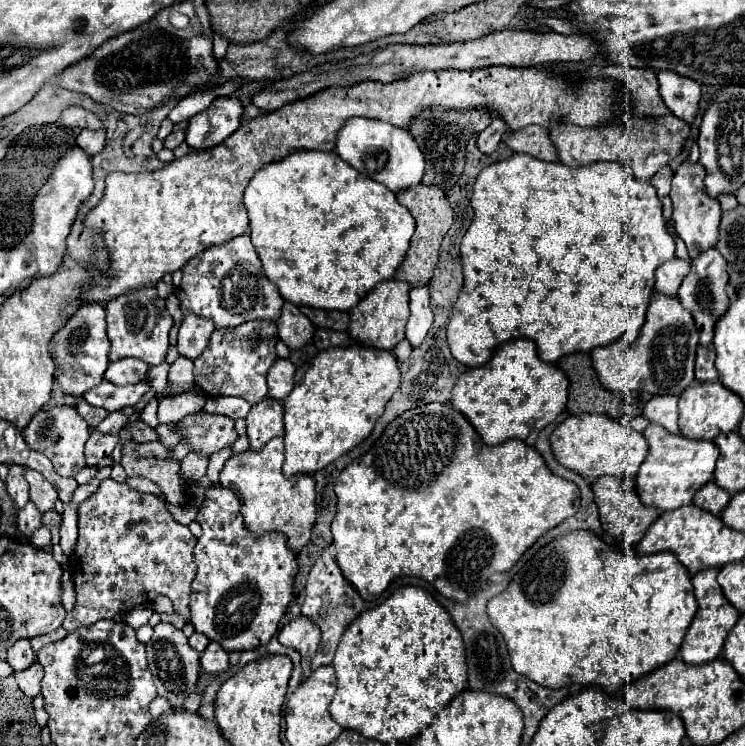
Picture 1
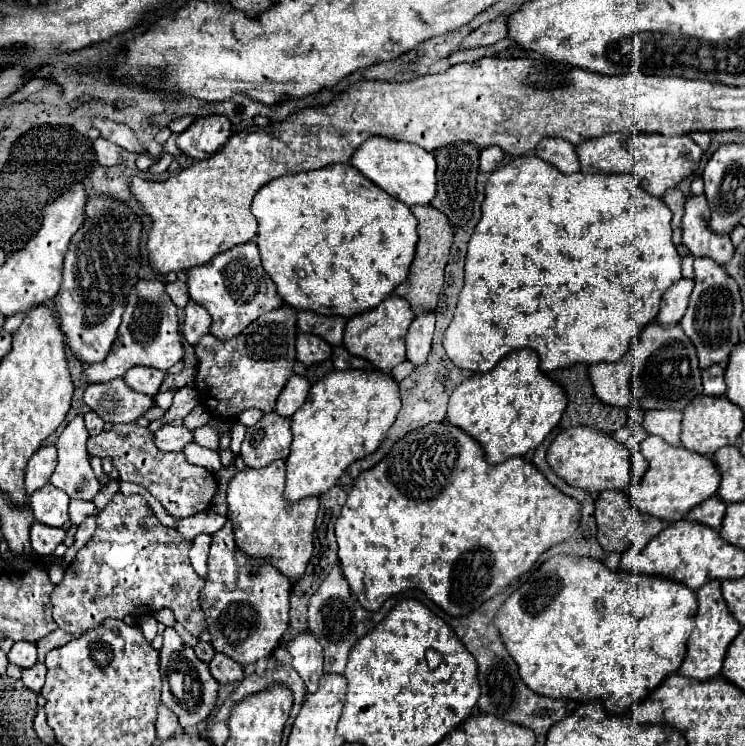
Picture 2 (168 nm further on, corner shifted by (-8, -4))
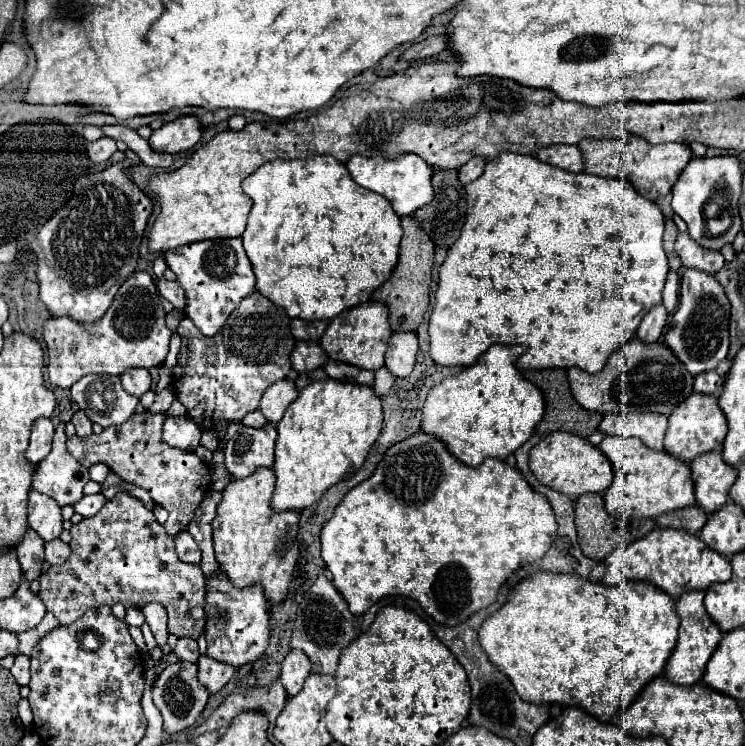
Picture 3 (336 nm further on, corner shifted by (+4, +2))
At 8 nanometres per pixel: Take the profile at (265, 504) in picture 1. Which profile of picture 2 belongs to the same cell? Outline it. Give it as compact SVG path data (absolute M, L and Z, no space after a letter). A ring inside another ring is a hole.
M276 460L264 468L244 468L228 484L228 518L234 526L236 546L252 558L272 558L276 568L296 582L312 556L312 532L318 512L318 498L302 498L290 504L284 498L286 462Z

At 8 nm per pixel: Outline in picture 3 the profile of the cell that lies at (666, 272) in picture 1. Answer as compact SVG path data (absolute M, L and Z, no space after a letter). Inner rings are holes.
M660 304L660 306L652 308L652 310L644 316L644 320L642 320L642 324L640 324L638 332L636 332L636 338L638 338L638 340L644 340L644 344L654 344L654 342L658 342L660 336L662 336L662 332L664 332L664 328L666 328L666 322L668 322L668 312L666 312L666 308Z

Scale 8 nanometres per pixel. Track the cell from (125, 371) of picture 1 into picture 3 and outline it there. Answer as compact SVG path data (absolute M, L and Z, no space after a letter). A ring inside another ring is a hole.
M144 368L128 370L120 376L120 380L122 380L124 390L136 398L140 398L142 394L146 394L150 390L150 374Z

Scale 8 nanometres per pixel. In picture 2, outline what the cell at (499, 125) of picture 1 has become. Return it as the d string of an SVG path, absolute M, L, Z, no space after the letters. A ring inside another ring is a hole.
M486 146L480 152L480 170L482 172L492 172L494 168L498 168L502 164L504 152L498 146Z

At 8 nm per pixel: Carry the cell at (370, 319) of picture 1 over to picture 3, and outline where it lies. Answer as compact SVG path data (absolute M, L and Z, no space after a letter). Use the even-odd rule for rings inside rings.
M366 302L366 304L360 304L356 308L342 312L340 316L336 316L328 324L326 332L322 334L320 346L324 348L328 358L334 358L338 362L346 362L346 364L376 372L378 368L384 366L384 354L388 348L390 334L392 332L388 326L388 308L384 304Z

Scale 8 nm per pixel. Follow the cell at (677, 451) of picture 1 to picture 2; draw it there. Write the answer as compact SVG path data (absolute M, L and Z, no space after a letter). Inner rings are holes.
M645 430L644 434L646 436L636 432L628 438L628 442L624 443L630 453L640 451L650 464L648 472L640 478L640 482L630 492L630 502L642 514L650 514L670 522L682 520L694 506L716 494L716 486L720 484L720 472L716 470L716 462L712 462L710 456L690 452L682 446L668 446L664 438L656 438L656 436L646 438ZM641 442L642 448L640 448Z

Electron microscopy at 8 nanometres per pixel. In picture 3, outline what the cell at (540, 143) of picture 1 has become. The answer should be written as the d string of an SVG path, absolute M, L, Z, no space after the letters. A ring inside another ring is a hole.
M556 144L548 148L540 148L536 152L536 158L550 164L558 166L568 172L582 172L584 170L584 158L578 146L566 146L566 144Z

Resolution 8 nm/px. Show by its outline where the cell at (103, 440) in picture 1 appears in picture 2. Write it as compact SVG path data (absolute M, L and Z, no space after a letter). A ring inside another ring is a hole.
M114 424L112 430L92 436L88 440L88 454L100 460L104 460L106 456L114 458L114 468L120 472L120 480L142 484L144 488L148 488L176 518L204 512L216 492L216 480L212 472L186 462L182 452L158 450L152 442L152 432L148 428L140 428L138 424Z

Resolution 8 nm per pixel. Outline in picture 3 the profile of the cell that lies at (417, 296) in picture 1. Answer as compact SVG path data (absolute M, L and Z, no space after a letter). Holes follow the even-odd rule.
M414 332L392 334L386 350L386 368L392 372L394 378L406 378L412 372L416 352L418 352L418 338Z

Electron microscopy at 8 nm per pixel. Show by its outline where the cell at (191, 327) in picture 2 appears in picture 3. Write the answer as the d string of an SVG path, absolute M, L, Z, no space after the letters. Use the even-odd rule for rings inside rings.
M162 276L162 278L156 280L156 286L158 286L158 292L160 292L166 300L170 300L170 302L174 304L174 308L184 310L184 306L186 306L186 296L184 296L182 286L180 286L176 280L170 282L170 280L166 280L166 278Z

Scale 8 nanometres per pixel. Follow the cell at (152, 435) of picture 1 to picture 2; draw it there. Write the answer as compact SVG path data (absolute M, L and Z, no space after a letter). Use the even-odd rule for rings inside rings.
M164 424L154 432L154 442L160 450L170 452L170 450L182 450L188 442L192 442L192 432L186 430L184 426L174 426L174 424Z

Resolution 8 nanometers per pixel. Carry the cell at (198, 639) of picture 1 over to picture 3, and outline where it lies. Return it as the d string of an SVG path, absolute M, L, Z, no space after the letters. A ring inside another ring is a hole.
M180 638L176 648L174 648L174 654L180 658L180 660L186 660L186 662L198 662L200 658L200 652L198 652L198 642L194 638Z

